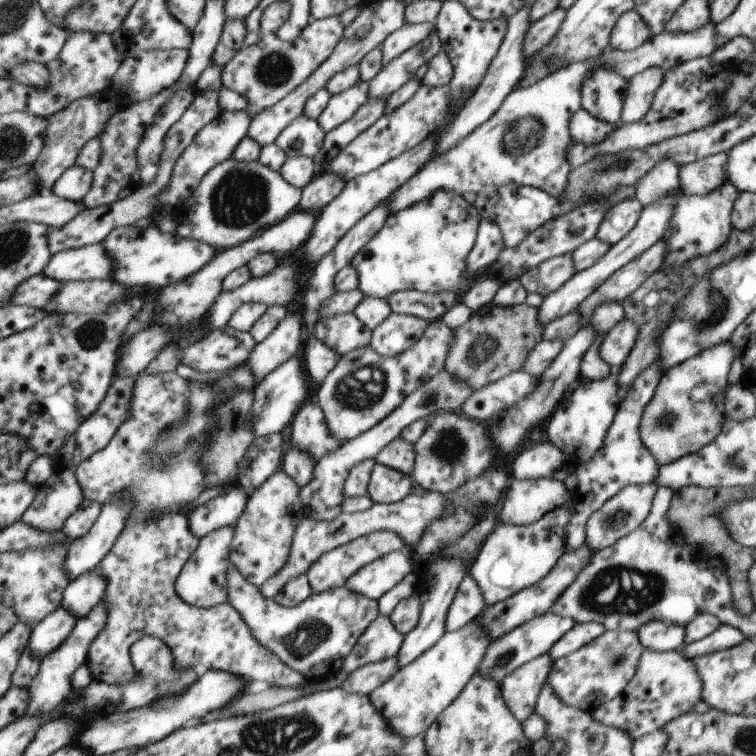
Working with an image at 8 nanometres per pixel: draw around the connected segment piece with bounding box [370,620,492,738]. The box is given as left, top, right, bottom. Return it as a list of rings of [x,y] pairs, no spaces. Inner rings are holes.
[[[476,620],[457,631],[446,631],[432,648],[408,666],[398,669],[390,680],[373,690],[370,694],[372,704],[383,716],[387,726],[401,737],[424,734],[476,674],[491,640],[485,625],[480,625]]]

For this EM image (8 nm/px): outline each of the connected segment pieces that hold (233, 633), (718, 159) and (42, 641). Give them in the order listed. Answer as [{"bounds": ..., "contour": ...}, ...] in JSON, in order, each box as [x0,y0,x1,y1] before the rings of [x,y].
[{"bounds":[74,362,316,694],"contour":[[[247,362],[239,365],[233,373],[214,378],[202,376],[200,380],[192,380],[191,375],[185,375],[182,370],[157,375],[142,372],[136,377],[136,384],[133,386],[134,399],[129,418],[121,424],[108,446],[74,468],[86,498],[103,505],[110,497],[128,495],[128,500],[135,504],[124,530],[96,567],[107,582],[102,601],[109,608],[109,619],[101,634],[90,645],[89,658],[85,662],[92,680],[106,681],[108,684],[130,682],[137,675],[131,649],[138,640],[153,636],[162,640],[171,650],[176,668],[190,666],[200,676],[207,670],[216,669],[248,681],[260,680],[270,687],[307,686],[308,694],[316,690],[316,681],[308,680],[301,672],[291,670],[270,649],[256,640],[245,620],[230,603],[201,609],[184,602],[175,589],[176,579],[184,563],[192,556],[199,543],[199,538],[189,529],[189,512],[184,511],[184,508],[206,490],[205,465],[201,464],[201,454],[207,451],[209,440],[213,439],[213,434],[217,431],[217,419],[213,418],[213,412],[234,393],[245,390],[253,392],[255,386],[254,376]]]},{"bounds":[679,152,728,195],"contour":[[[719,152],[702,160],[679,166],[679,181],[684,195],[703,195],[727,180],[725,162],[728,154]]]},{"bounds":[28,607,77,660],"contour":[[[58,607],[40,623],[32,626],[28,650],[33,657],[41,660],[62,644],[77,623],[77,616],[69,613],[67,608]]]}]

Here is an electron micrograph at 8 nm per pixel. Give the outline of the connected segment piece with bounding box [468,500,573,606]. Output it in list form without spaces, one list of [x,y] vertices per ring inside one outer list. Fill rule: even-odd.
[[[573,502],[562,505],[531,525],[505,525],[496,522],[485,538],[477,555],[468,566],[468,574],[477,582],[485,603],[492,605],[540,582],[558,562],[563,550],[564,531],[568,524]]]

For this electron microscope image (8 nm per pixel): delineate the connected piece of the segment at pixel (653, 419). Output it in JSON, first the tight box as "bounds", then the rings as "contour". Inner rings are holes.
{"bounds":[639,340,736,466],"contour":[[[728,340],[669,368],[661,376],[654,396],[642,411],[639,424],[641,443],[654,455],[659,466],[698,452],[718,436],[725,419],[722,398],[736,355]]]}

